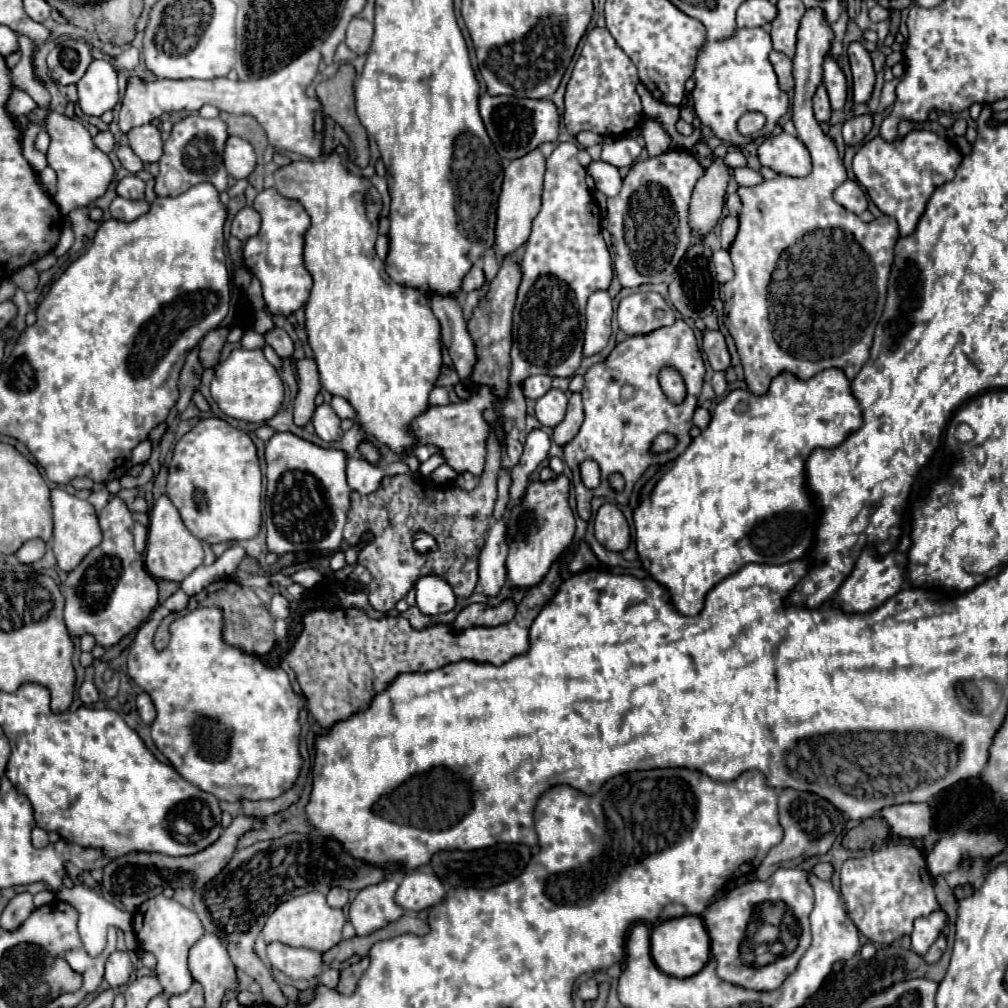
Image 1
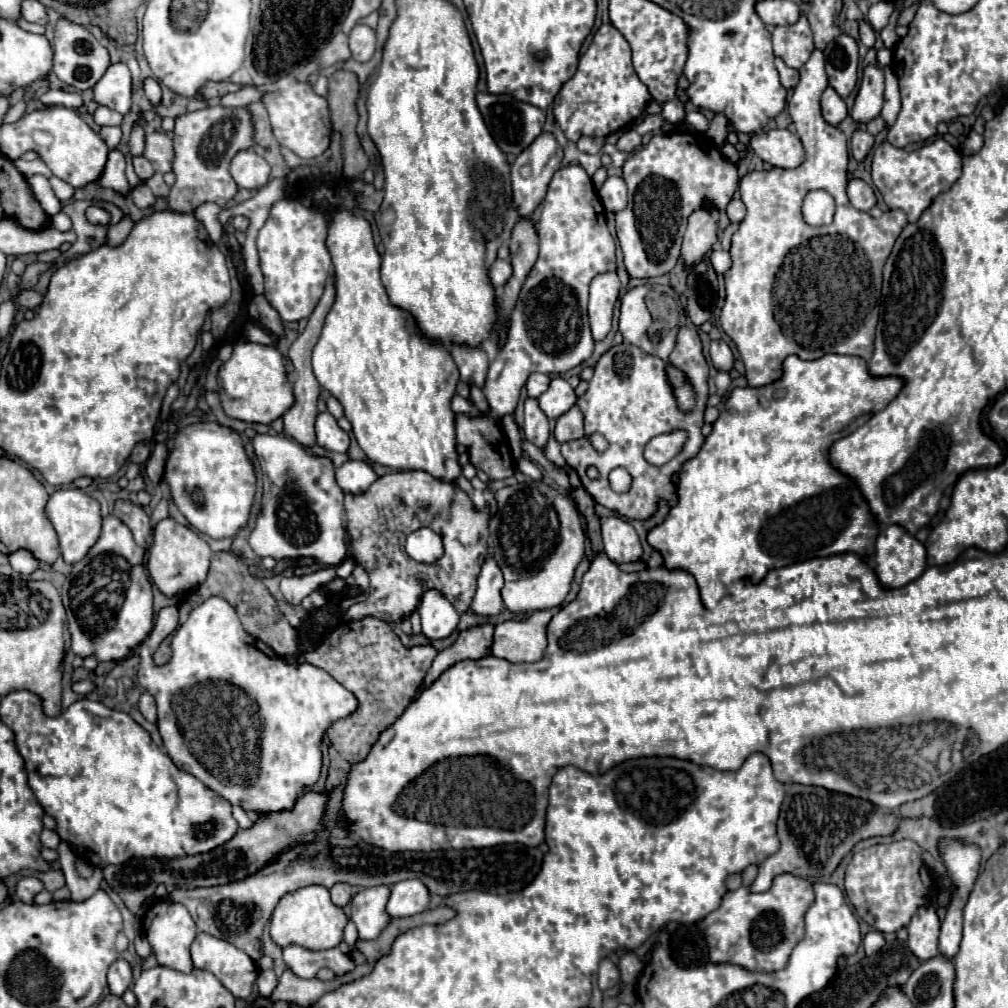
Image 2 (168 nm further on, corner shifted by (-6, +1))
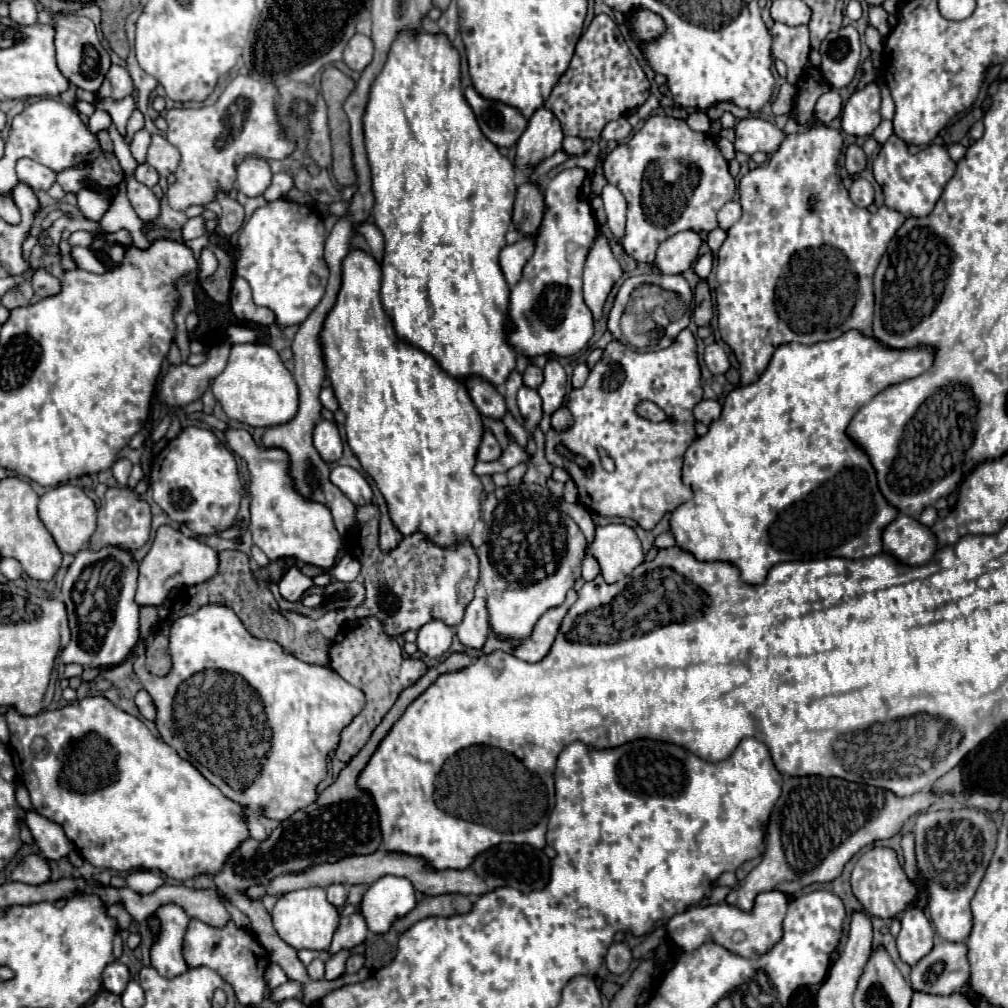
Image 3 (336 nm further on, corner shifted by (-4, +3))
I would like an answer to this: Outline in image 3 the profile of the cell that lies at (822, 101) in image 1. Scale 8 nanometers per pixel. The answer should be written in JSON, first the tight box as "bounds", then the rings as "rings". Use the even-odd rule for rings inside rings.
{"bounds":[815,90,843,124],"rings":[[[829,90],[825,94],[819,96],[817,104],[815,104],[815,116],[819,122],[823,124],[831,124],[831,120],[835,120],[839,114],[841,114],[841,108],[843,108],[843,102],[841,102],[841,96],[837,90]]]}

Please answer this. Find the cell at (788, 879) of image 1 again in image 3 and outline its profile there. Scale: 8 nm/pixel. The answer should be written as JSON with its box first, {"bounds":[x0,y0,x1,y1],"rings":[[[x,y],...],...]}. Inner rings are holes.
{"bounds":[667,890,793,958],"rings":[[[769,890],[769,892],[757,894],[755,904],[749,912],[745,912],[737,906],[731,906],[727,902],[707,904],[707,906],[691,906],[687,912],[681,912],[667,922],[667,934],[671,932],[671,940],[683,952],[691,952],[711,940],[715,944],[721,944],[723,948],[727,948],[729,952],[733,952],[737,956],[751,958],[753,954],[769,952],[773,948],[773,944],[777,944],[781,940],[781,936],[783,936],[781,924],[783,924],[783,918],[785,918],[785,912],[787,912],[791,900],[793,900],[791,894]],[[731,940],[741,940],[741,942],[731,942]]]}

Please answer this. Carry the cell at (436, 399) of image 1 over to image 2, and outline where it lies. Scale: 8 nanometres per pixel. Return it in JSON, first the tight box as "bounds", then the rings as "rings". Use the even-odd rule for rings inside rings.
{"bounds":[451,396,481,418],"rings":[[[455,396],[451,406],[453,406],[453,412],[455,412],[455,414],[463,412],[463,414],[467,414],[467,416],[471,416],[471,418],[473,418],[473,416],[481,416],[481,412],[479,412],[469,400],[465,400],[465,398],[461,398],[461,396]]]}

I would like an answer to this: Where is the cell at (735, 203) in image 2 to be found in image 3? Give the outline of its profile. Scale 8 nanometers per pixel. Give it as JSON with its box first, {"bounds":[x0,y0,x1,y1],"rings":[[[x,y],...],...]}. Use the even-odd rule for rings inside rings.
{"bounds":[719,200,741,230],"rings":[[[731,200],[719,210],[719,228],[725,228],[725,230],[731,228],[739,218],[741,218],[741,204]]]}

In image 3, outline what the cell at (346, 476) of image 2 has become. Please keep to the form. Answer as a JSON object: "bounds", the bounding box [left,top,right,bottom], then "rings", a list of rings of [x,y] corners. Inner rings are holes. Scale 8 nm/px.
{"bounds":[331,466,373,504],"rings":[[[335,466],[331,470],[331,482],[353,502],[353,504],[369,504],[373,498],[373,490],[369,482],[349,466]]]}

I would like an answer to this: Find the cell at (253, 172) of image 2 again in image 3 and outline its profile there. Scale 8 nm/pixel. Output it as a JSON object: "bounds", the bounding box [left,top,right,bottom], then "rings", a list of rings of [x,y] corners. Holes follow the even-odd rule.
{"bounds":[237,158,271,196],"rings":[[[245,158],[237,164],[237,190],[247,196],[259,196],[271,184],[271,168],[263,158]]]}

